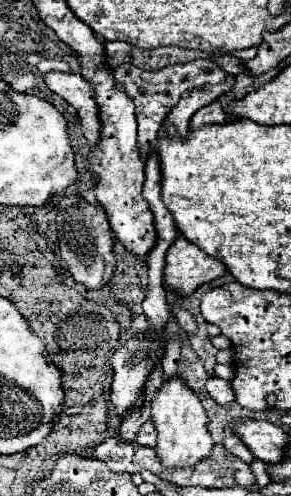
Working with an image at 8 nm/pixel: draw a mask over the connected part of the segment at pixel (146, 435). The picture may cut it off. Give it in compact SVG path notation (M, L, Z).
M150 419L136 433L136 443L144 445L144 447L154 447L156 445L156 429L154 429L154 423Z

